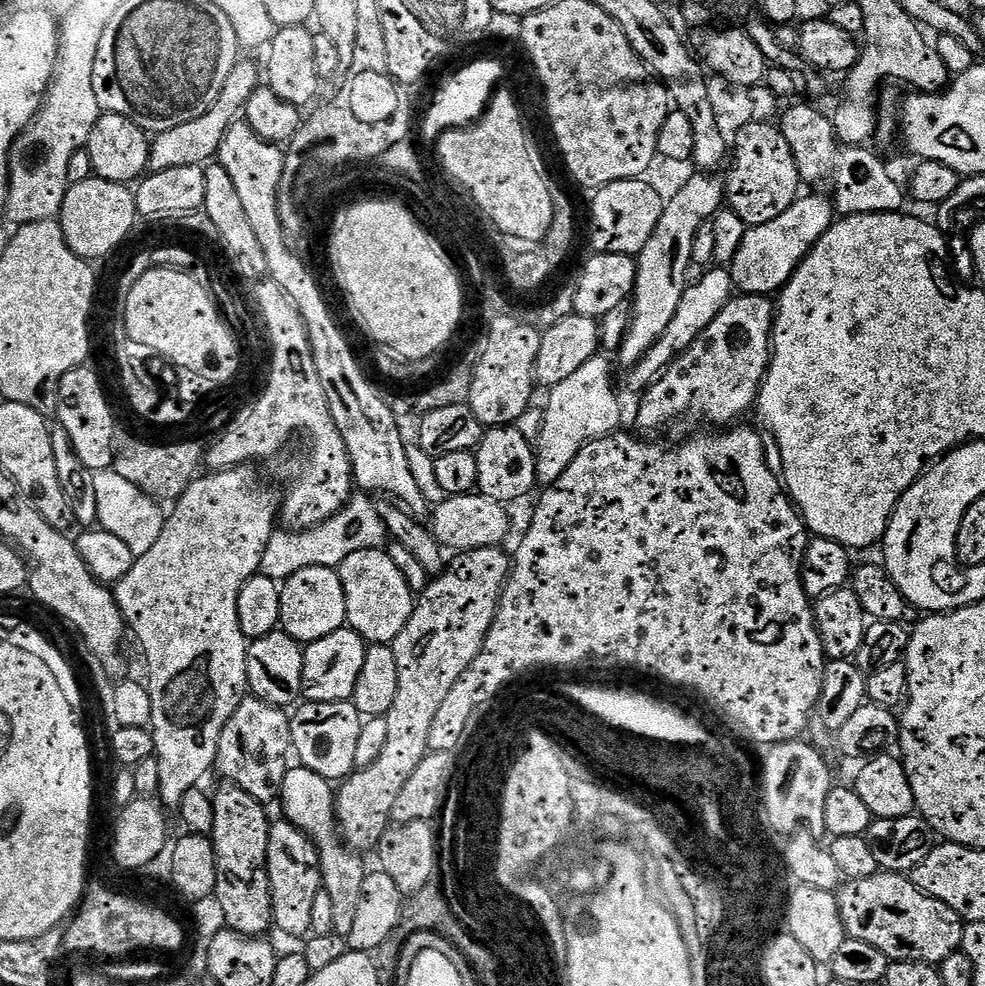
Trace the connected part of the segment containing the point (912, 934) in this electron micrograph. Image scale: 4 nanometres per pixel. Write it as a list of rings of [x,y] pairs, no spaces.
[[[878,871],[870,878],[841,883],[836,892],[836,901],[842,914],[845,933],[853,940],[870,942],[870,946],[882,950],[882,954],[886,954],[889,961],[917,960],[923,964],[939,966],[946,958],[950,958],[950,954],[961,951],[964,943],[966,924],[959,914],[950,910],[950,906],[935,900],[933,896],[928,896],[907,875],[898,872]]]

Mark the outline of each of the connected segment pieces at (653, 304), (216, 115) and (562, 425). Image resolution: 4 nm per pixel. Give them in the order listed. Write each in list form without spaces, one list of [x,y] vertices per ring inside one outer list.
[[[684,184],[671,197],[667,197],[662,218],[658,218],[658,226],[654,234],[650,234],[650,242],[635,257],[636,287],[634,299],[630,304],[629,328],[620,344],[618,358],[624,368],[632,368],[643,361],[644,356],[667,332],[667,327],[678,310],[678,302],[682,302],[682,294],[690,283],[688,267],[693,267],[692,251],[695,236],[704,224],[709,223],[716,213],[721,211],[726,200],[726,188],[720,184]]]
[[[243,70],[231,72],[226,78],[226,86],[222,88],[218,102],[214,102],[214,106],[206,110],[202,118],[194,118],[194,122],[174,126],[174,130],[158,132],[151,137],[148,172],[153,174],[174,170],[174,166],[204,166],[207,165],[207,160],[215,161],[222,146],[222,138],[226,138],[230,126],[241,119],[250,94],[254,94],[254,90],[261,87],[261,84],[261,73],[259,76],[256,72],[243,72]]]
[[[597,354],[585,362],[566,382],[558,382],[547,393],[548,405],[544,408],[544,425],[540,437],[535,437],[536,482],[541,489],[552,487],[582,448],[592,440],[610,436],[621,427],[620,400],[612,385],[612,364],[609,357]]]

